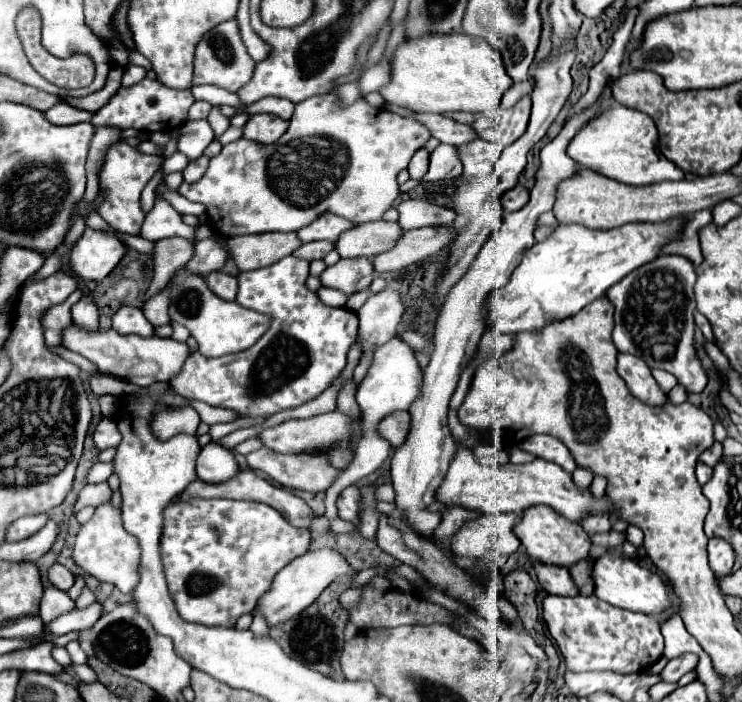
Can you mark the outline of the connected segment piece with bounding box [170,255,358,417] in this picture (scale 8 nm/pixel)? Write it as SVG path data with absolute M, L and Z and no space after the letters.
M294 255L258 271L240 273L236 301L270 315L270 329L242 353L208 359L194 351L170 387L186 399L232 409L238 417L270 417L318 397L346 367L346 353L358 333L358 317L346 307L326 307L314 291L306 289L306 277L308 261Z

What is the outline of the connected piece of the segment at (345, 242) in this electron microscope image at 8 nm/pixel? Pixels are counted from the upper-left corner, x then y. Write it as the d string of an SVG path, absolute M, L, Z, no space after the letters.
M372 221L354 225L350 231L342 233L342 237L336 241L336 251L344 259L352 257L376 257L378 253L390 251L398 237L402 237L402 227L398 223L386 223L386 221Z

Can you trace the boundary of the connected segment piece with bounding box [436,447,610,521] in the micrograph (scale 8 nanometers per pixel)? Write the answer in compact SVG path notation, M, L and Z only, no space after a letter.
M458 447L458 453L450 463L450 469L442 485L436 489L436 499L446 507L458 505L480 513L508 513L508 511L522 513L526 507L546 505L570 521L580 521L592 511L610 513L610 501L606 497L594 499L590 491L578 491L570 473L566 473L564 469L560 469L550 461L536 459L534 463L526 465L508 463L508 465L482 467L474 459L472 451L464 447Z

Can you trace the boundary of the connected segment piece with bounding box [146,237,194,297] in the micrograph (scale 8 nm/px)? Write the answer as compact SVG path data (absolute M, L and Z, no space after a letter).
M180 237L160 239L154 243L152 263L154 263L154 277L146 291L146 297L164 289L164 285L174 277L178 269L182 269L194 253L194 245Z

